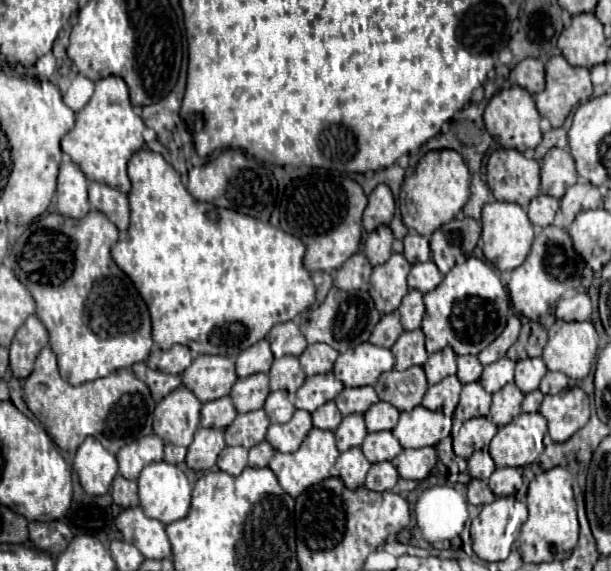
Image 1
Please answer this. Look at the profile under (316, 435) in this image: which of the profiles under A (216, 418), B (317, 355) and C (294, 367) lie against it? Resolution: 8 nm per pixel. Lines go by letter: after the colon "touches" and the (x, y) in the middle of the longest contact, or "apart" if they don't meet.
A: apart
B: apart
C: apart

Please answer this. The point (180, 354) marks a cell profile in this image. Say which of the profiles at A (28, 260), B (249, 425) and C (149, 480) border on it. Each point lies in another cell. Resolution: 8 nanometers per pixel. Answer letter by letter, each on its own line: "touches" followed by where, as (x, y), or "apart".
A: touches (149, 354)
B: apart
C: apart

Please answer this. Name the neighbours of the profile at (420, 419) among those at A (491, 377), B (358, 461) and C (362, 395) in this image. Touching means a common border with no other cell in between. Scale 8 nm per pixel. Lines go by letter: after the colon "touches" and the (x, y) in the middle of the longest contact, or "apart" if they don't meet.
A: apart
B: apart
C: apart

